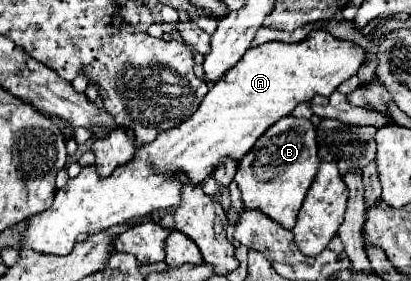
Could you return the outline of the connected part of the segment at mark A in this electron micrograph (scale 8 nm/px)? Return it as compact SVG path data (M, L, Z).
M313 30L303 42L297 42L297 44L267 42L267 44L249 48L245 56L239 60L239 64L231 68L221 80L217 80L209 88L201 106L189 120L185 120L183 124L171 130L161 132L151 144L139 146L133 160L117 168L109 178L99 178L93 166L83 168L77 178L69 178L69 182L61 190L57 190L53 206L29 218L29 226L23 232L19 246L33 248L35 252L41 252L41 254L65 256L73 250L79 234L89 234L89 232L95 234L109 226L123 224L135 218L143 218L155 210L167 210L167 208L177 206L181 202L181 186L183 186L177 178L179 174L187 174L193 186L203 184L203 180L209 178L215 172L215 168L223 164L227 158L239 162L253 148L257 138L265 134L265 130L273 126L277 120L281 120L283 116L289 116L297 108L297 104L309 102L317 94L329 96L331 92L335 92L341 82L357 74L363 62L365 62L365 52L359 44L333 38L325 30Z

